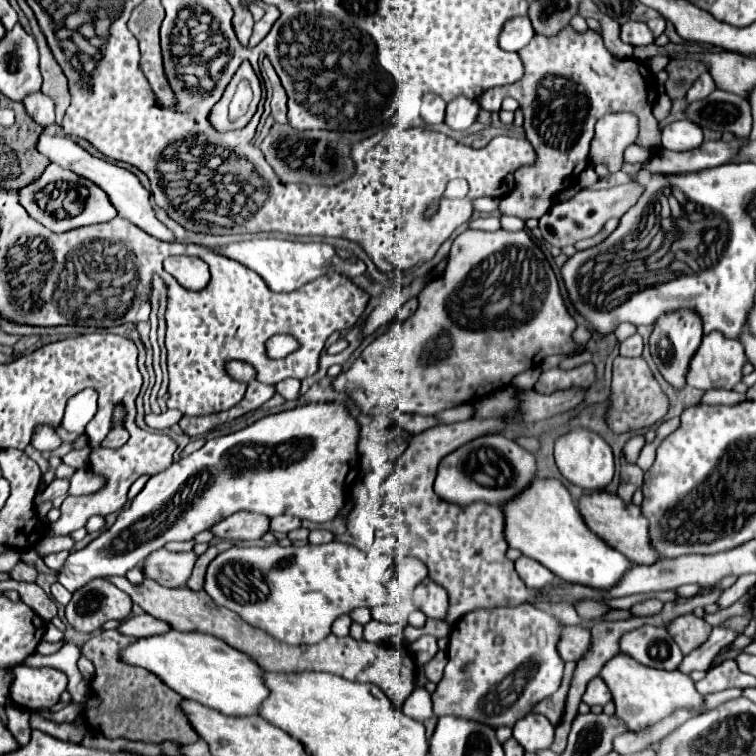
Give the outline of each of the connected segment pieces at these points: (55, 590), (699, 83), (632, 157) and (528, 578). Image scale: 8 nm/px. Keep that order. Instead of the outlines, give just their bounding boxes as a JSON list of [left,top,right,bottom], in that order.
[[50,582,72,604],[686,72,716,104],[624,144,652,164],[516,556,556,590]]

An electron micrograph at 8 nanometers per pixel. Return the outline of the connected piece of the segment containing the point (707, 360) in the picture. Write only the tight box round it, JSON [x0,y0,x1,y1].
[688,332,748,390]

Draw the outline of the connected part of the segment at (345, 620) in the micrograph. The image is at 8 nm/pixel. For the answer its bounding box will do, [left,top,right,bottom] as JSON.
[332,614,352,636]

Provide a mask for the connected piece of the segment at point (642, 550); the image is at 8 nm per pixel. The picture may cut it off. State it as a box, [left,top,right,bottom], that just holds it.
[578,490,662,564]

